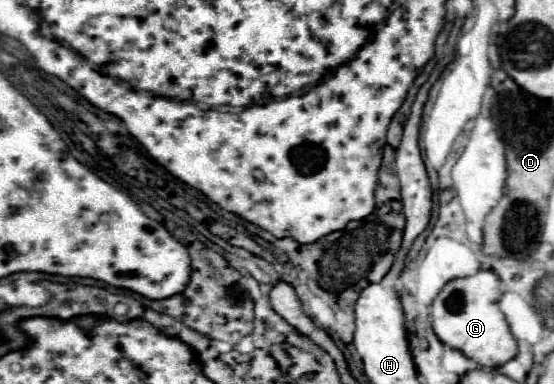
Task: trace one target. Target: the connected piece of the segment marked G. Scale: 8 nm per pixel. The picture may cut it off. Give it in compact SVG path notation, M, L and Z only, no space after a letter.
M478 270L472 276L450 280L432 302L430 316L436 336L446 346L460 350L476 364L500 368L518 354L518 344L510 332L504 314L498 308L500 296L500 278L492 270Z

